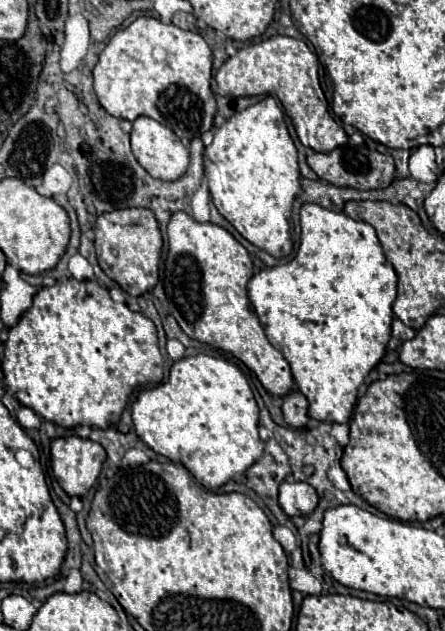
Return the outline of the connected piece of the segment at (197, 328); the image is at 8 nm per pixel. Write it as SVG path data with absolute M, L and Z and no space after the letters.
M184 211L172 213L168 221L168 255L164 263L164 291L168 297L168 311L178 321L182 331L196 341L208 343L216 349L222 349L236 359L240 359L248 369L256 373L264 389L272 395L284 397L292 385L292 371L284 355L270 345L270 341L264 335L264 329L254 313L254 307L248 299L246 285L252 277L252 257L250 253L220 225L214 223L198 223Z

